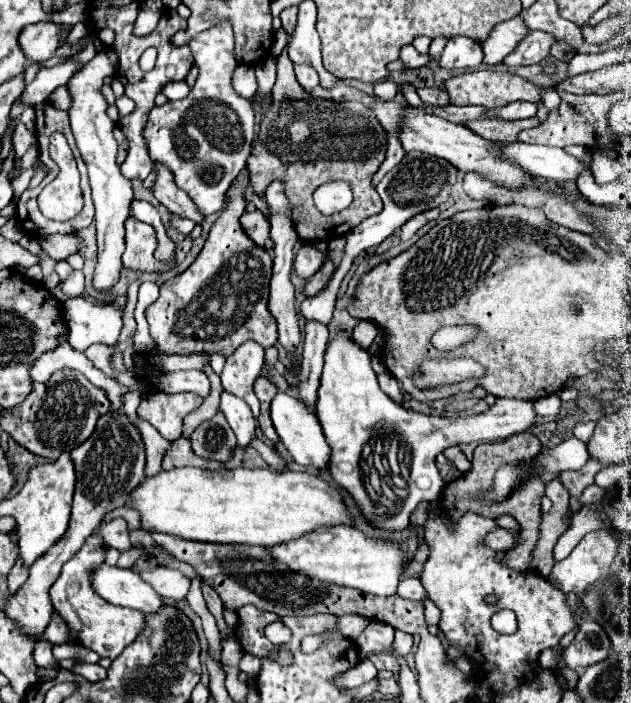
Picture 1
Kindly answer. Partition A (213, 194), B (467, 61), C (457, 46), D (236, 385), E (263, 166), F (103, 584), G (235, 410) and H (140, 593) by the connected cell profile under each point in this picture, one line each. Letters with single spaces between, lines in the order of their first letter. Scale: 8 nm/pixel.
A
B C
D
E
F H
G

